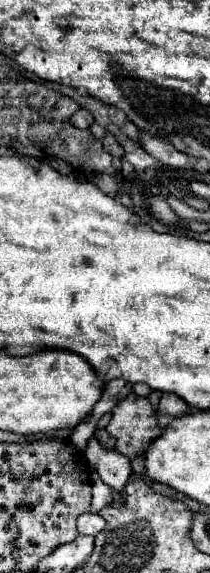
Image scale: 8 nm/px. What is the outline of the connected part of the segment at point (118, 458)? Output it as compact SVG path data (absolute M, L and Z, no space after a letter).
M94 437L88 439L88 447L86 447L84 453L86 453L90 467L98 473L98 477L106 485L110 485L114 491L124 491L124 487L130 479L130 473L132 473L130 459L126 455L122 455L115 449L106 449Z

